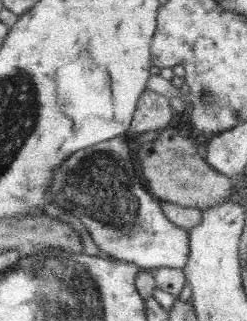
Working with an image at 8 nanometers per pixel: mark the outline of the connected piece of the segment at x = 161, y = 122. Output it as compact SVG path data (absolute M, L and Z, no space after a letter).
M144 90L135 105L128 134L138 135L144 131L160 131L168 125L173 114L169 98Z

